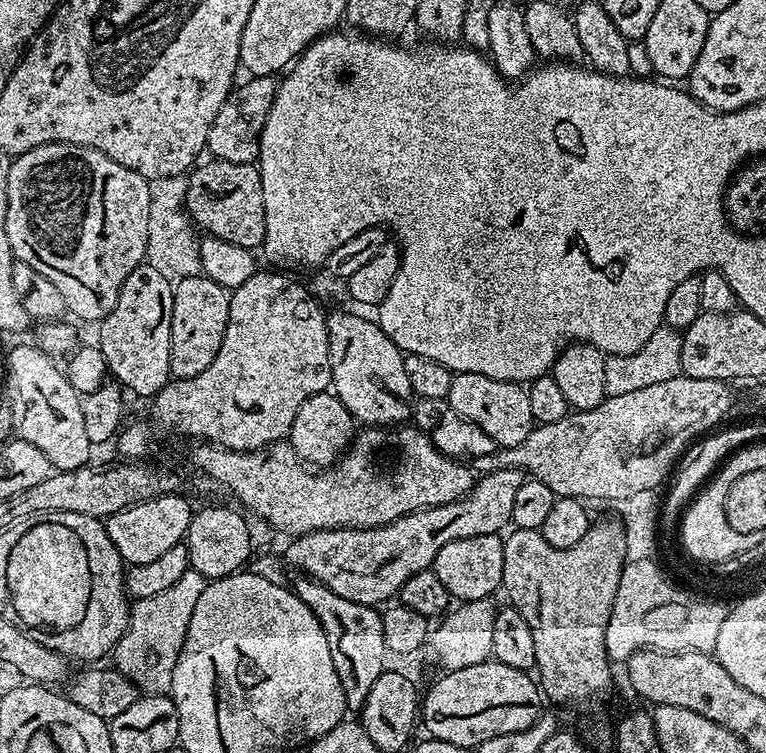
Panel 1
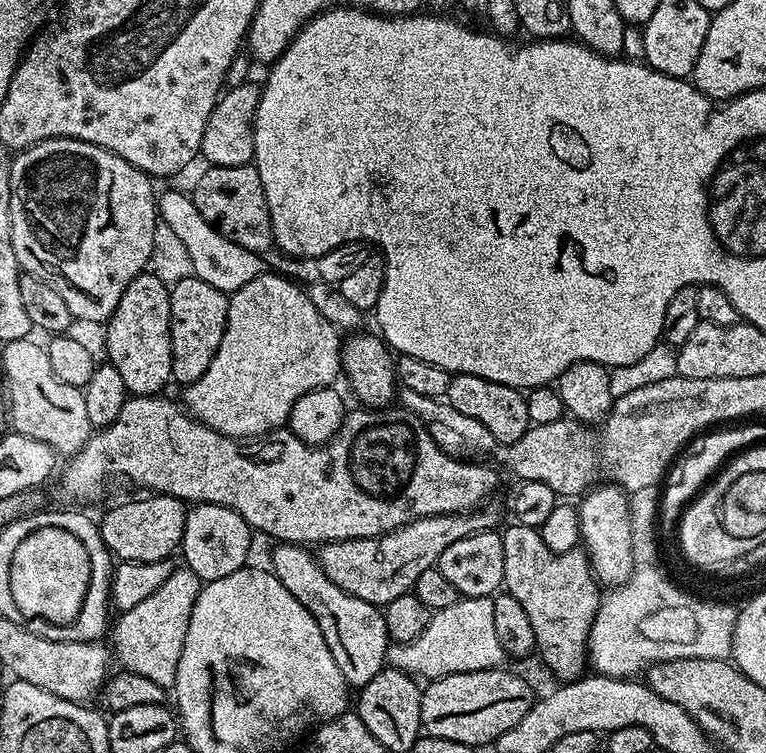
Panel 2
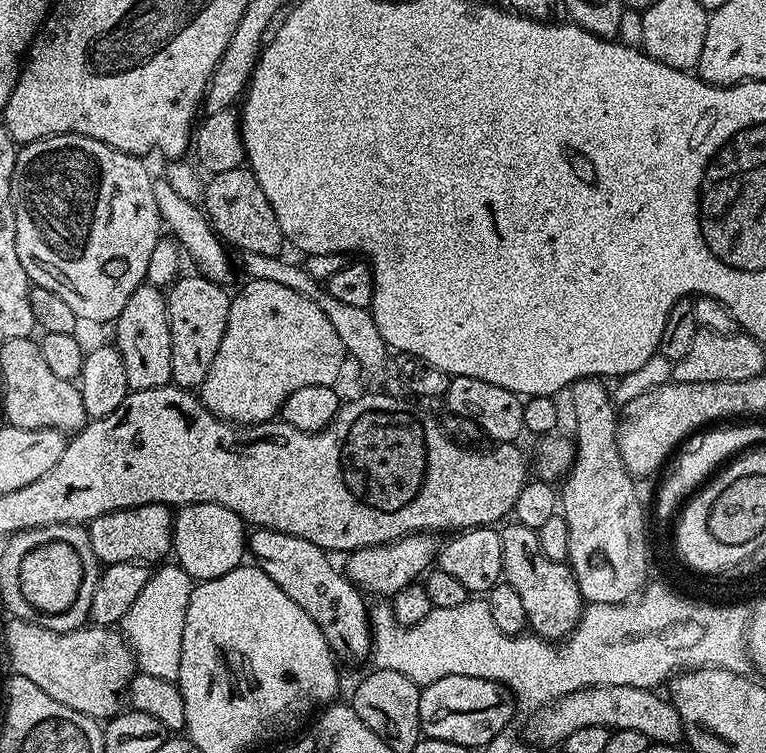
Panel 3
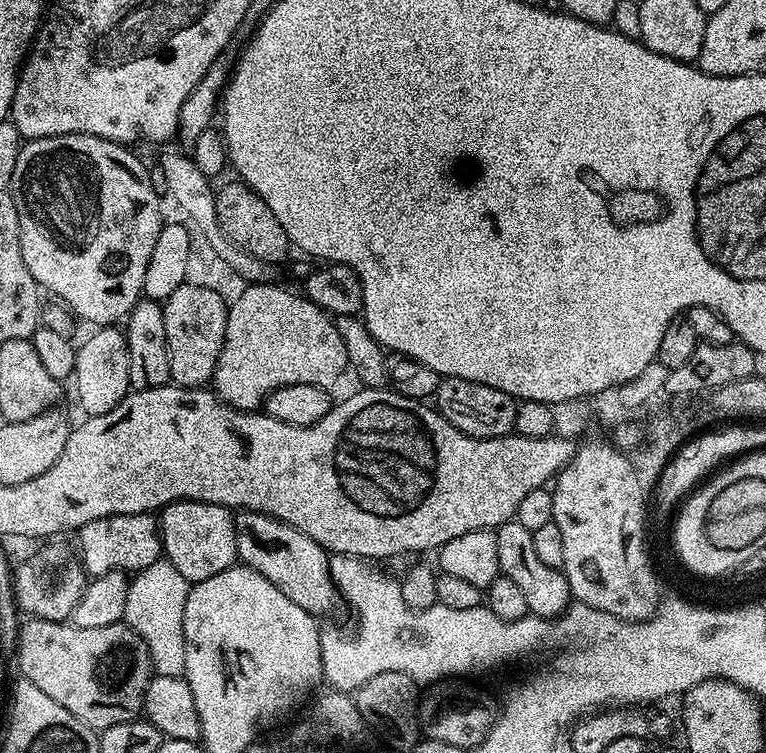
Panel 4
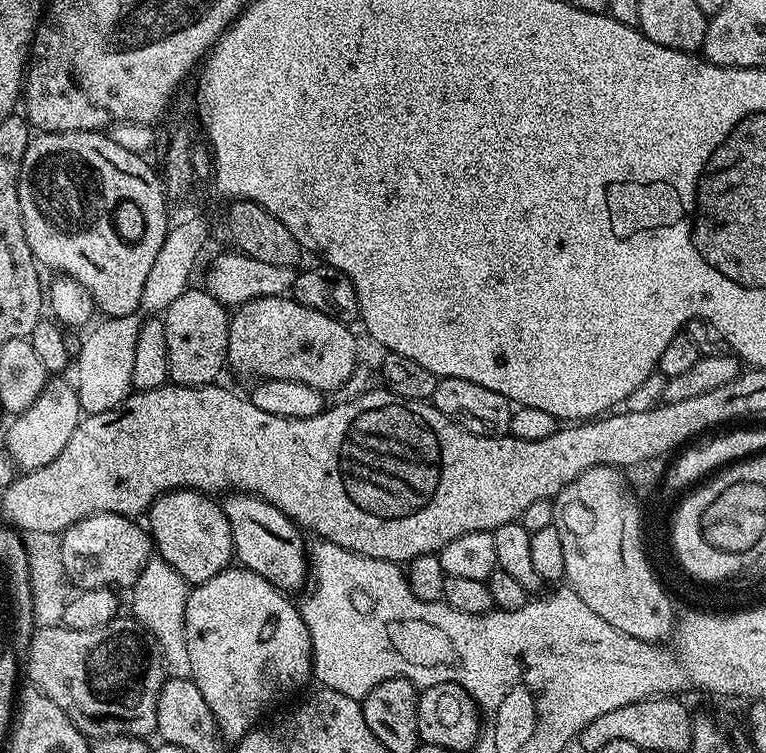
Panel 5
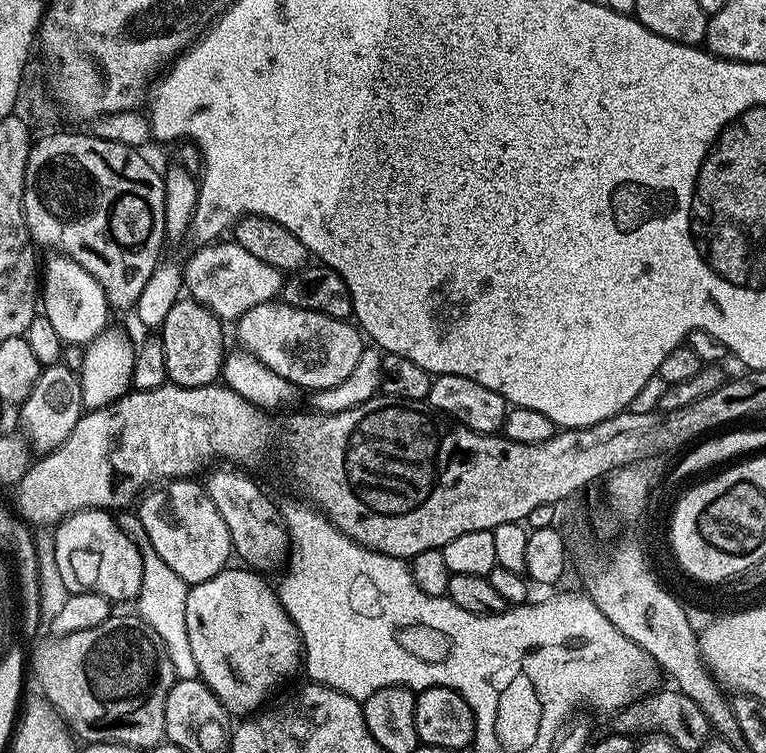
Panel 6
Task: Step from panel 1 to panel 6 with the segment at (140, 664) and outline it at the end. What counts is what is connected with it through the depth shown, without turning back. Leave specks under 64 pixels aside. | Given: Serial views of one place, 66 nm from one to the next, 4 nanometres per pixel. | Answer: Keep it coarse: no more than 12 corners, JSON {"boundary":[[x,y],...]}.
{"boundary":[[135,511],[117,526],[140,547],[140,619],[166,642],[181,680],[200,670],[188,645],[189,585],[156,556]]}

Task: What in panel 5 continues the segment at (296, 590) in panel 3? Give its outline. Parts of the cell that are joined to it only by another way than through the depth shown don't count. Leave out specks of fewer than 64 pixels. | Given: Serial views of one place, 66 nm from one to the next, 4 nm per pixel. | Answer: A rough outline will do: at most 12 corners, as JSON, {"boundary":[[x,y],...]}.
{"boundary":[[261,496],[222,507],[235,559],[292,594],[310,564],[301,529]]}

